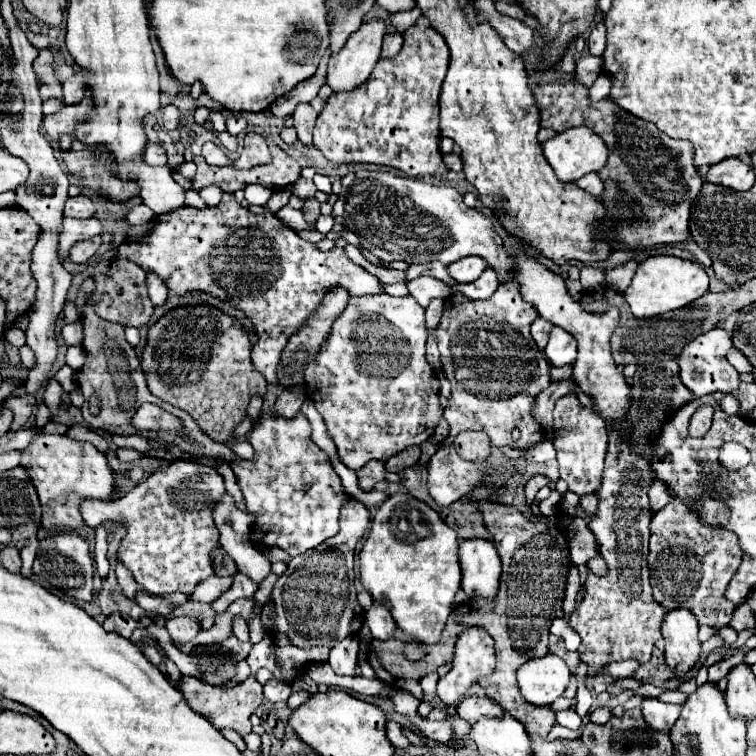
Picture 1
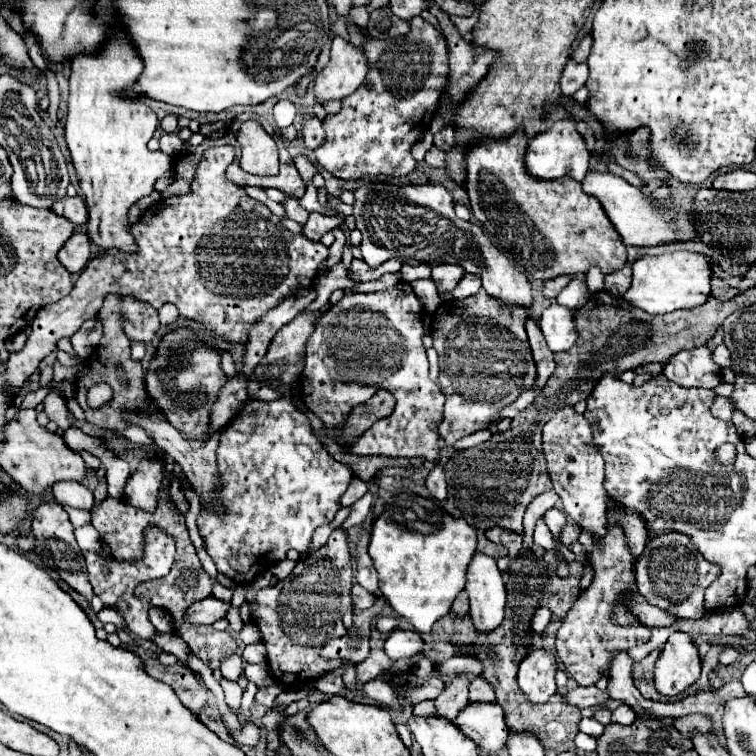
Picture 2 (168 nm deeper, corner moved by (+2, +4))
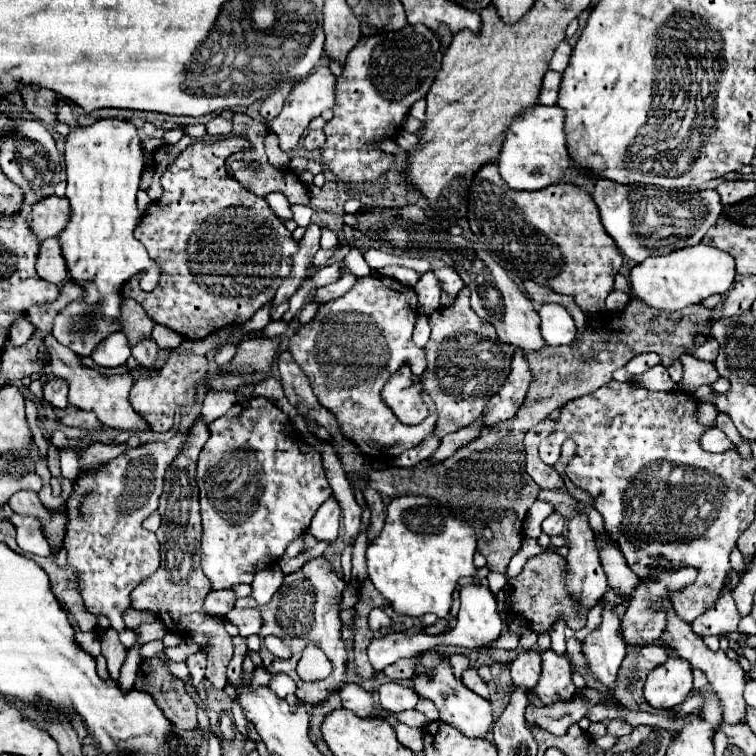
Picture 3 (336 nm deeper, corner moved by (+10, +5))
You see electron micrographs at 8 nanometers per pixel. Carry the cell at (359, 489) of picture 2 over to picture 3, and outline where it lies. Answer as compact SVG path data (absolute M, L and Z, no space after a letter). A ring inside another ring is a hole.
M331 496L329 500L325 500L319 506L319 510L313 516L313 522L309 526L309 532L313 532L313 536L317 540L333 542L339 536L339 526L341 526L341 506Z

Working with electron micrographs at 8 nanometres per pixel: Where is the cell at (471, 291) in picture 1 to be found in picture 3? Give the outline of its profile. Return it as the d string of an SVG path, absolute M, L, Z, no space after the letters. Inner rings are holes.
M441 268L441 270L437 270L437 274L441 276L441 288L451 296L457 296L459 290L465 286L453 268Z

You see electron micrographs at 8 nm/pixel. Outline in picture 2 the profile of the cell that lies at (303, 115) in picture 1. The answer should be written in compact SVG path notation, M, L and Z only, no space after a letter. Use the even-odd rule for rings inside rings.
M307 115L303 121L303 143L307 149L317 149L325 143L325 131L317 117Z

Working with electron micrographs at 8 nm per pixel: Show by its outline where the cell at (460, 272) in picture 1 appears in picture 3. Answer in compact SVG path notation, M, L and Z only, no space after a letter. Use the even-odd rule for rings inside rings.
M433 270L425 272L417 286L415 286L415 292L419 296L419 314L425 314L429 316L431 312L435 312L439 308L439 298L441 298L441 282L439 278L435 276Z

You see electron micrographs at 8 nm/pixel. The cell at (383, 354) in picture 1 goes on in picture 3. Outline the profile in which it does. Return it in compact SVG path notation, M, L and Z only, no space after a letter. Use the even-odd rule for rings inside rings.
M365 276L345 296L321 304L315 318L299 326L287 344L287 350L293 354L295 362L309 378L311 388L321 406L325 406L337 416L343 434L349 440L353 440L363 450L363 454L371 458L397 458L405 450L415 448L433 432L433 424L437 420L435 404L427 396L427 392L423 392L423 402L429 408L429 416L417 426L401 424L393 414L393 410L389 410L389 406L381 398L381 390L389 382L389 376L393 376L401 366L407 364L411 372L419 376L425 370L425 352L417 348L411 340L415 318L417 318L417 294L413 292L413 288L403 286L399 280L389 276Z

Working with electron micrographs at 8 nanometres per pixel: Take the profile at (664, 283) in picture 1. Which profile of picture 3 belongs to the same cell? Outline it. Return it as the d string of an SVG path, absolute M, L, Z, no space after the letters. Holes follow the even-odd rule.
M697 244L673 250L665 256L649 256L645 262L631 268L629 284L631 284L631 298L637 298L657 310L675 312L691 304L701 304L711 294L727 292L733 284L733 278L735 278L735 262L727 252Z

